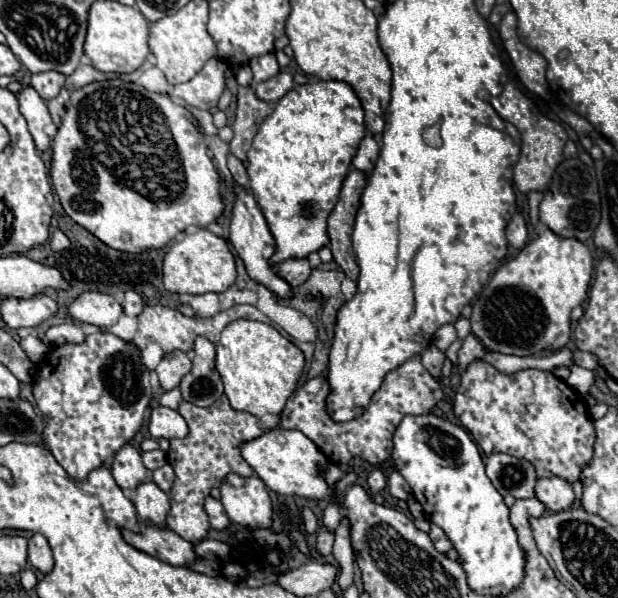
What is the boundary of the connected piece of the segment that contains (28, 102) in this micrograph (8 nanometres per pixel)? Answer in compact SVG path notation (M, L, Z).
M26 86L18 92L18 102L20 102L22 116L28 122L28 130L34 136L36 148L46 150L50 146L50 138L44 132L44 126L50 124L50 114L48 114L46 102L32 86Z

